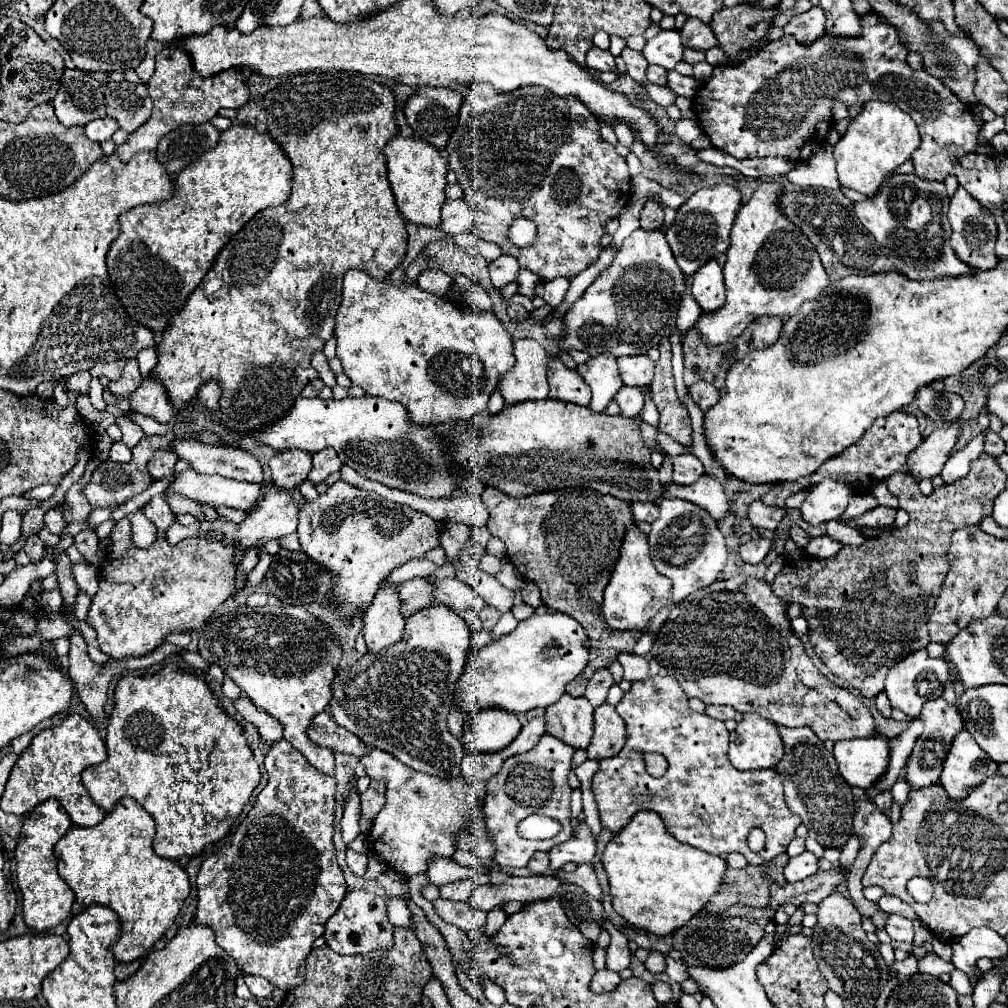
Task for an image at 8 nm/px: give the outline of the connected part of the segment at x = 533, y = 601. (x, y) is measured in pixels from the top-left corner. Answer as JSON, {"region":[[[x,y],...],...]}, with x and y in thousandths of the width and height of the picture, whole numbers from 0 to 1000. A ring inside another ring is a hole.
{"region":[[[520,578],[520,582],[518,582],[518,596],[522,598],[522,600],[526,600],[526,602],[536,602],[538,600],[538,594],[536,594],[536,586],[534,586],[534,582],[530,580],[530,578]]]}

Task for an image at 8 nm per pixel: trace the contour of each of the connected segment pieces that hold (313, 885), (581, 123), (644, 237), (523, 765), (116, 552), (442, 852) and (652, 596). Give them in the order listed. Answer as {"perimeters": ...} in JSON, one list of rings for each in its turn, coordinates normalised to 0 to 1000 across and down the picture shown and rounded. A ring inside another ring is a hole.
{"perimeters":[[[[282,733],[270,739],[262,753],[262,763],[266,767],[266,779],[258,785],[252,801],[236,818],[228,836],[206,850],[198,860],[192,916],[212,922],[216,938],[228,945],[238,963],[258,967],[272,979],[288,983],[300,977],[310,936],[321,926],[323,914],[335,904],[335,898],[345,886],[329,836],[333,773],[306,759],[304,751]]],[[[468,82],[464,94],[460,94],[460,98],[458,98],[456,118],[454,118],[454,124],[452,124],[446,140],[444,140],[444,164],[454,176],[454,182],[460,189],[462,201],[470,207],[470,227],[474,229],[474,237],[492,241],[498,247],[498,253],[506,253],[506,255],[514,257],[516,267],[524,267],[524,269],[532,271],[538,279],[548,279],[552,275],[569,277],[575,269],[585,265],[595,253],[595,247],[597,247],[595,245],[595,235],[599,233],[599,223],[605,217],[613,215],[615,209],[625,199],[625,172],[623,172],[621,160],[619,160],[619,156],[615,156],[611,152],[609,144],[601,142],[597,138],[595,122],[591,120],[591,116],[585,114],[581,104],[577,104],[577,100],[573,100],[571,96],[554,96],[554,94],[546,92],[544,88],[538,88],[536,84],[520,84],[518,88],[510,88],[510,92],[494,92],[486,82]],[[514,215],[526,217],[532,223],[532,237],[524,245],[512,245],[504,237],[504,227],[506,227],[508,219],[514,217]]],[[[631,227],[625,235],[619,237],[619,243],[615,245],[609,261],[591,275],[591,279],[562,311],[562,336],[556,342],[558,346],[577,346],[585,352],[595,352],[599,348],[611,354],[643,350],[643,346],[651,344],[657,338],[657,334],[663,334],[665,328],[671,324],[673,299],[677,289],[679,271],[667,255],[659,229],[639,231],[639,227]]],[[[540,727],[530,743],[526,743],[524,747],[506,751],[498,759],[496,767],[486,773],[484,791],[480,795],[480,807],[482,807],[482,818],[486,820],[486,826],[492,838],[492,854],[496,858],[522,860],[526,850],[532,844],[546,844],[550,838],[556,838],[567,830],[569,826],[565,818],[567,781],[563,779],[563,767],[567,763],[565,761],[567,749],[569,749],[569,743],[550,733],[548,729]],[[524,809],[542,809],[542,811],[554,813],[558,816],[558,824],[550,832],[524,834],[514,828],[514,816],[522,813]]],[[[162,490],[153,491],[143,503],[143,511],[155,521],[155,537],[147,545],[137,545],[129,537],[129,517],[119,515],[111,525],[111,545],[99,561],[99,584],[93,590],[91,602],[87,606],[85,618],[97,628],[99,646],[107,648],[111,654],[125,654],[125,652],[141,652],[153,646],[157,640],[163,638],[165,630],[181,628],[181,626],[194,626],[198,624],[204,614],[212,610],[212,606],[236,586],[236,563],[234,563],[234,545],[232,541],[220,541],[212,535],[192,533],[183,535],[177,541],[167,541],[164,529],[171,519],[176,517]]],[[[369,743],[359,757],[363,759],[365,771],[383,775],[383,799],[373,809],[363,832],[369,846],[383,854],[387,862],[403,870],[423,866],[431,850],[446,852],[452,844],[454,828],[466,828],[462,826],[466,807],[478,807],[480,779],[464,779],[456,771],[454,775],[438,775],[431,769],[415,767],[375,743]]],[[[627,517],[621,523],[621,533],[617,535],[613,561],[609,563],[609,568],[605,570],[605,576],[599,584],[597,610],[601,618],[607,624],[615,624],[615,626],[625,626],[625,624],[637,626],[645,618],[645,614],[665,598],[665,584],[667,578],[663,576],[663,572],[655,570],[647,561],[641,531],[631,523],[631,517]]]]}

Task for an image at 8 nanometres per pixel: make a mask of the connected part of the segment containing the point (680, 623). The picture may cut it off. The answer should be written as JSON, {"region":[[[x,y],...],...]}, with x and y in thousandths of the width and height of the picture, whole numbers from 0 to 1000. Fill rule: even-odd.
{"region":[[[734,568],[722,576],[710,576],[702,584],[683,590],[665,606],[647,640],[647,652],[675,678],[683,691],[690,691],[698,699],[724,699],[734,707],[752,707],[770,719],[804,721],[813,735],[829,737],[837,733],[867,731],[869,717],[861,701],[853,691],[825,680],[808,662],[794,634],[782,622],[784,614],[780,612],[778,600],[780,598],[766,588],[766,582],[758,574]]]}

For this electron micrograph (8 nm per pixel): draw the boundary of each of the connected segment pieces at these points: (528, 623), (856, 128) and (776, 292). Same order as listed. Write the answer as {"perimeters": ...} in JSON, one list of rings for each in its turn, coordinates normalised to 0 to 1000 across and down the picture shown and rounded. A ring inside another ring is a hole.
{"perimeters":[[[[560,608],[528,610],[522,616],[516,616],[506,630],[490,634],[482,642],[466,650],[458,672],[452,676],[452,699],[468,711],[470,707],[478,707],[478,703],[500,703],[504,707],[524,707],[534,701],[544,701],[560,689],[562,678],[569,674],[567,668],[569,670],[575,668],[581,662],[581,658],[583,658],[583,630],[571,614]],[[520,622],[526,622],[524,640],[520,632]]],[[[861,100],[849,118],[843,120],[837,136],[827,144],[829,170],[835,186],[843,186],[859,195],[865,195],[875,180],[895,162],[899,162],[913,144],[913,132],[901,112],[891,104]]],[[[770,180],[754,182],[744,199],[732,209],[718,261],[720,303],[710,311],[694,313],[690,318],[696,336],[706,342],[732,334],[754,313],[786,314],[800,297],[810,297],[821,285],[821,273],[808,243],[774,209],[772,199],[776,189],[778,186]],[[792,261],[802,261],[804,265],[798,267]]]]}

